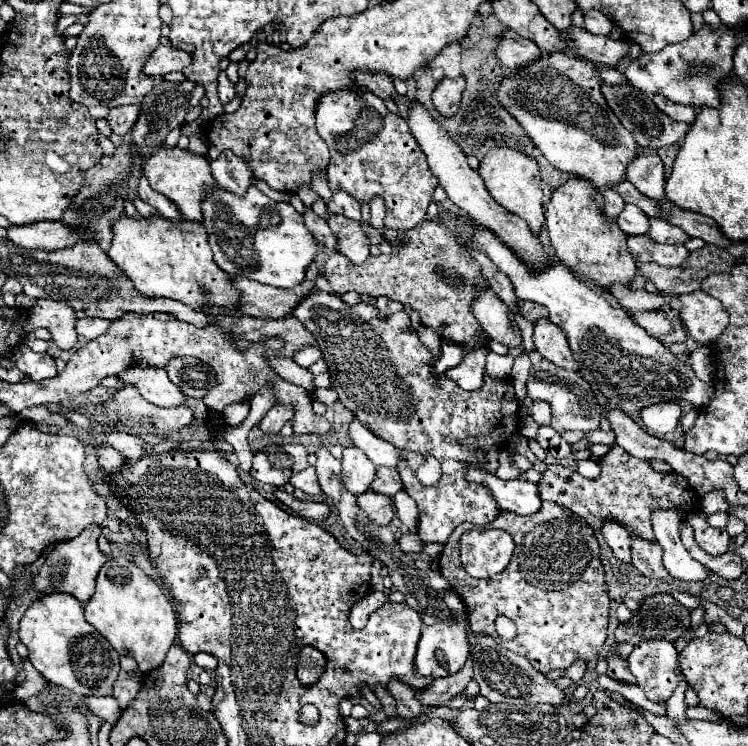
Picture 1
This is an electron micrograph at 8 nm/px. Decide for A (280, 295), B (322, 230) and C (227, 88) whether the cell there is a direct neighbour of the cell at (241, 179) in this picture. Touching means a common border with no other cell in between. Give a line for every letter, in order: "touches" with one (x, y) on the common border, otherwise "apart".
A: apart
B: apart
C: apart

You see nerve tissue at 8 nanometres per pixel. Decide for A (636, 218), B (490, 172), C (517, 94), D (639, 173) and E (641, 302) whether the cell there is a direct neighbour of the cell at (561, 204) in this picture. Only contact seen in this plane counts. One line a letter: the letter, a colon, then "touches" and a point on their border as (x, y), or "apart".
A: touches (620, 228)
B: touches (544, 216)
C: touches (585, 179)
D: apart
E: touches (617, 283)

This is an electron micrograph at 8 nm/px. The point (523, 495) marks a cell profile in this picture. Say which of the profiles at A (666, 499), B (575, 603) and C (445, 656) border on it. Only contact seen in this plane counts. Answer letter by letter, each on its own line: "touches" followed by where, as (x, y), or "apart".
A: touches (538, 492)
B: touches (522, 515)
C: apart

